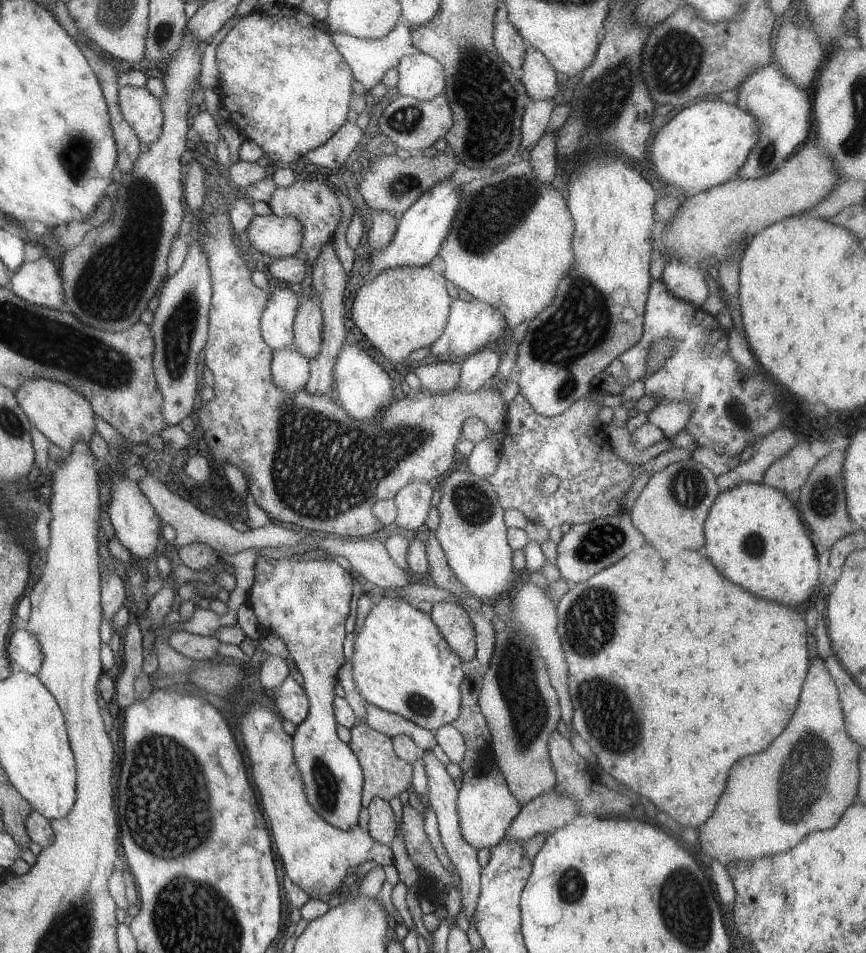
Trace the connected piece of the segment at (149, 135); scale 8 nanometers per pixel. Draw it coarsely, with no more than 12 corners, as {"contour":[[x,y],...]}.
{"contour":[[143,87],[119,88],[118,108],[140,142],[158,140],[160,100]]}

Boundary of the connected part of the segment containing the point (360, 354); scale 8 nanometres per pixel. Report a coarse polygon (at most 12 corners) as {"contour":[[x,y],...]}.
{"contour":[[353,342],[333,362],[339,404],[373,420],[393,400],[387,373]]}

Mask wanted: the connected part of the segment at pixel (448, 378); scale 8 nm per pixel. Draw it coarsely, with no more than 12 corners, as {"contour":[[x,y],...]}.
{"contour":[[457,361],[421,364],[414,374],[425,394],[455,389],[461,376]]}

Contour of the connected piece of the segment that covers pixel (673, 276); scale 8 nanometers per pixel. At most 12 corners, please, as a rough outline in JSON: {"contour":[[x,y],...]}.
{"contour":[[670,260],[660,278],[668,292],[701,307],[709,295],[696,265]]}

